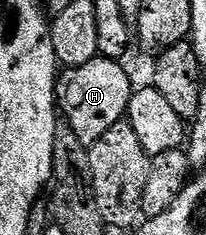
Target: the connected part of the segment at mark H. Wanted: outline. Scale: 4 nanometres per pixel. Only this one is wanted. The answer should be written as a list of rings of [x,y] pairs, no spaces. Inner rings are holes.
[[[100,57],[87,61],[87,65],[70,67],[60,72],[57,81],[57,105],[64,122],[75,131],[75,137],[84,147],[91,148],[111,125],[122,122],[129,110],[135,84],[116,59]]]

